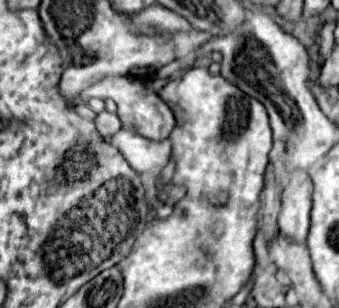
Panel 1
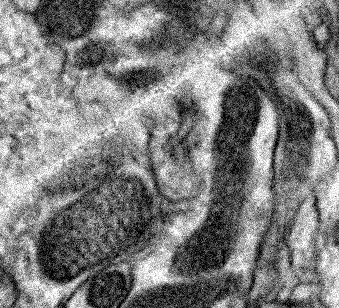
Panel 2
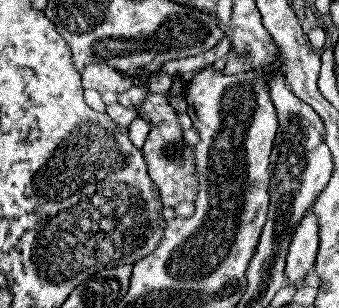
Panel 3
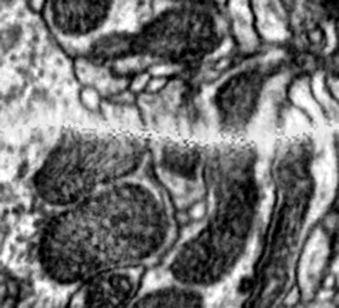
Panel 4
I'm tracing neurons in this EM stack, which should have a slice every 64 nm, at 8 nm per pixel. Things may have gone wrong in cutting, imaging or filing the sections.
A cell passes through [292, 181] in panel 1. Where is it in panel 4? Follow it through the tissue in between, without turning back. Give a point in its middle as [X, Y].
[313, 264]

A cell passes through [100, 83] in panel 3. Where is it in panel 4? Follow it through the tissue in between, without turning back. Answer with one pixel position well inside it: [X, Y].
[91, 75]

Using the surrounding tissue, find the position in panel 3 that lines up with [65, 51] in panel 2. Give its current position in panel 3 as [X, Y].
[70, 47]

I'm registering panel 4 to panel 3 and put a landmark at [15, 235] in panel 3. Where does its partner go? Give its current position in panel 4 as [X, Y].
[22, 234]

